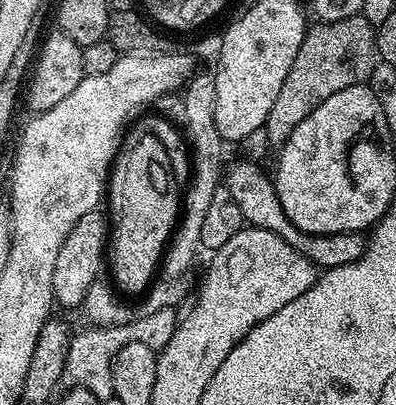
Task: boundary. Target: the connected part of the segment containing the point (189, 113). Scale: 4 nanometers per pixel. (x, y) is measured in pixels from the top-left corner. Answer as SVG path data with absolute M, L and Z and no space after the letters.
M195 71L186 81L181 96L183 120L181 123L184 125L184 135L192 157L192 175L185 185L184 195L180 200L180 219L170 236L170 243L166 245L160 265L161 271L170 278L185 277L187 275L185 272L193 266L194 259L202 248L200 230L208 205L212 202L212 194L216 194L216 190L224 180L224 163L222 164L224 141L220 130L216 130L216 86L213 75L209 71Z

